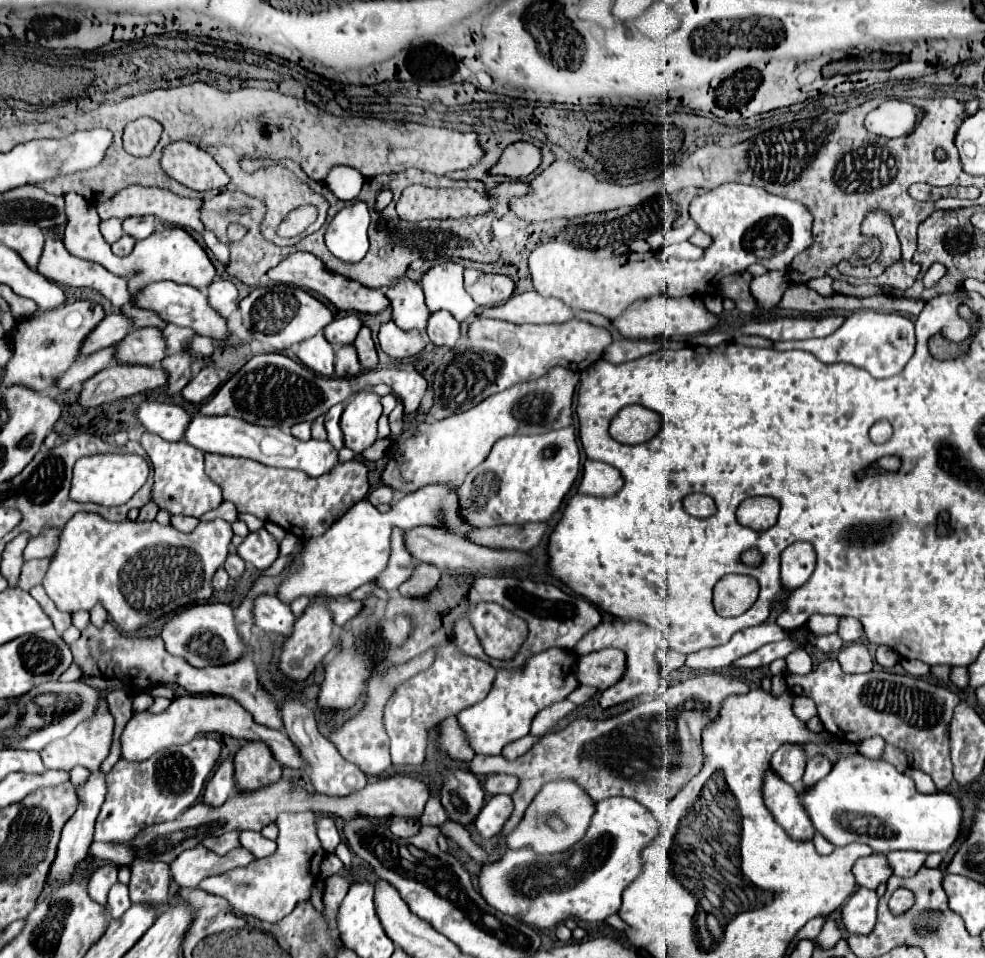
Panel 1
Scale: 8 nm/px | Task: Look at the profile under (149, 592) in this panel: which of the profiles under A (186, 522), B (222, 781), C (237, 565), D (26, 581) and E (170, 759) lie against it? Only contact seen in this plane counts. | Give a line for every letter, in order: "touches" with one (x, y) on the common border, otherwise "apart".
A: touches (183, 530)
B: apart
C: touches (226, 557)
D: touches (46, 570)
E: apart

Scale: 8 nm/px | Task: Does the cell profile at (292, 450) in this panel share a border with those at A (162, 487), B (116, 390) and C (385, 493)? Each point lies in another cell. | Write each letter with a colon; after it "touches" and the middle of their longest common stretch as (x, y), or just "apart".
A: touches (193, 446)
B: apart
C: apart

